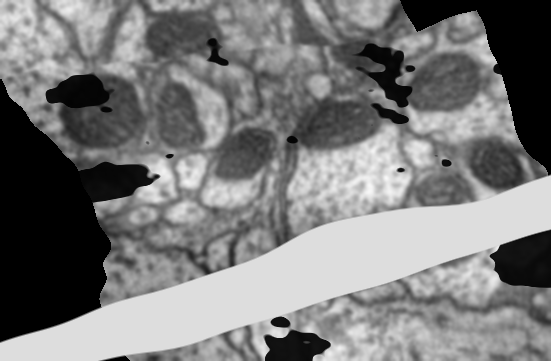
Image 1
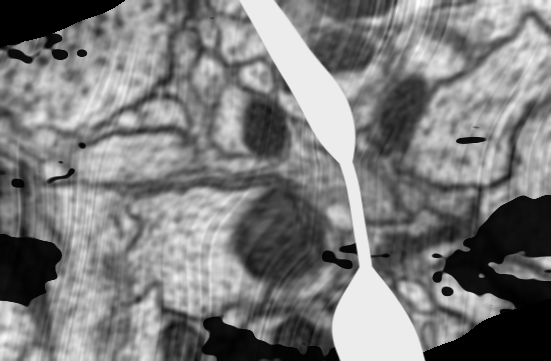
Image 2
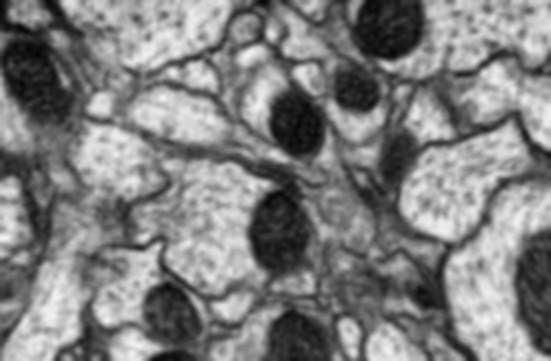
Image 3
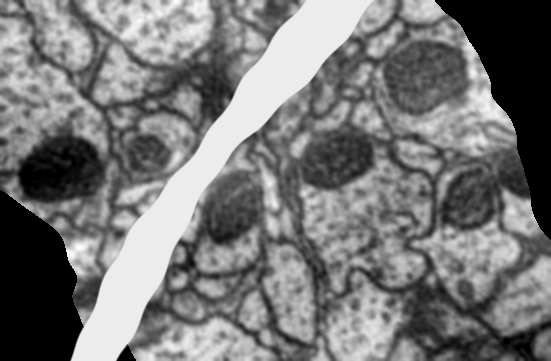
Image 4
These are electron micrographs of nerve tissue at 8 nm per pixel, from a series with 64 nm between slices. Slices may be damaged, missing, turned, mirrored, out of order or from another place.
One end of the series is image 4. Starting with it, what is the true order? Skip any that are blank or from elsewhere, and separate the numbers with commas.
4, 3, 2, 1

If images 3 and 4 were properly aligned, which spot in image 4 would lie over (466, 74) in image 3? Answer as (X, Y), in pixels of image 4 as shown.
(68, 73)

